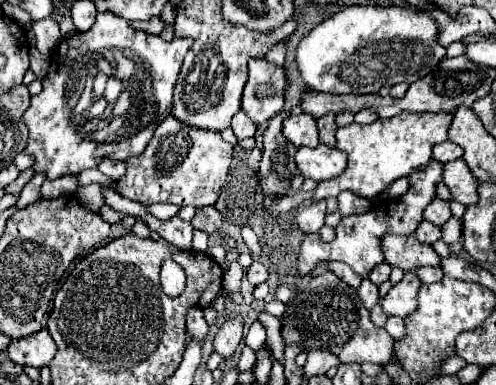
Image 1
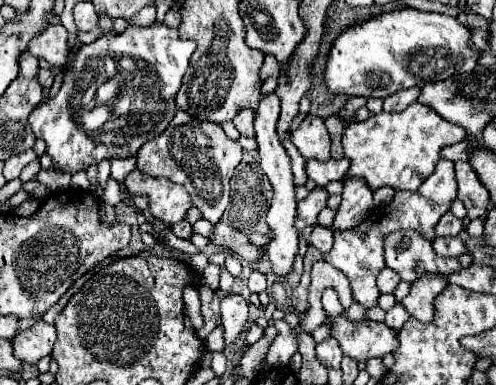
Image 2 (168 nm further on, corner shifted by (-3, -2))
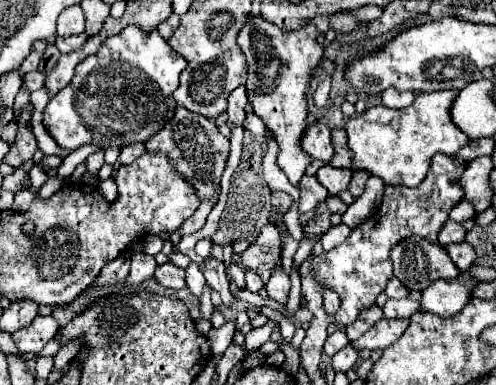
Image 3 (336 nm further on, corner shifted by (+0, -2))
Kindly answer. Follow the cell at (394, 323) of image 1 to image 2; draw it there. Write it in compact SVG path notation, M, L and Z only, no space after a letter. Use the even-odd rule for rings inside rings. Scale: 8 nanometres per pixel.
M395 304L385 316L385 324L393 330L399 330L407 322L407 318L409 318L409 312L401 304Z

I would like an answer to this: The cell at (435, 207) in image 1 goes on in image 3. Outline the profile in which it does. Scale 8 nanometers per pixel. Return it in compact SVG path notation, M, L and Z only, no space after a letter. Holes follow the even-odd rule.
M448 220L448 222L444 222L444 228L442 228L440 234L438 234L438 242L440 242L442 246L452 244L452 242L462 242L462 240L464 240L464 234L466 234L466 230L464 230L458 222Z

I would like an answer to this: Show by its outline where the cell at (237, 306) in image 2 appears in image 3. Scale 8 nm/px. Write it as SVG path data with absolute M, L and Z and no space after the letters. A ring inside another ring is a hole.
M206 258L202 264L200 264L200 270L206 278L208 284L212 284L214 290L220 292L222 296L222 304L224 306L232 306L234 304L234 294L228 290L228 278L224 274L224 262L216 260L216 258Z

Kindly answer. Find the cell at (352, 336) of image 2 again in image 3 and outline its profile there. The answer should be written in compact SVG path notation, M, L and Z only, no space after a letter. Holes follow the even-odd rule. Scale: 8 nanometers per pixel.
M382 318L378 324L374 324L366 334L362 334L358 340L352 342L356 350L386 350L392 346L408 328L408 320L386 320Z

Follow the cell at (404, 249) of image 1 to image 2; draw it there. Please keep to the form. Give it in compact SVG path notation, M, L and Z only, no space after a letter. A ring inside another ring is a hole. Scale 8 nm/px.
M415 230L391 232L385 240L385 262L393 268L403 282L413 284L423 274L455 274L463 266L459 260L447 260L439 256L431 242L419 236Z

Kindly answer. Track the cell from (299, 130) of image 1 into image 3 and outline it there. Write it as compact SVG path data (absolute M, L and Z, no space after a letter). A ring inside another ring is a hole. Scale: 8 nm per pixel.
M320 120L308 124L304 130L304 136L300 138L300 146L310 158L330 162L334 154L334 148L330 144L330 128Z

